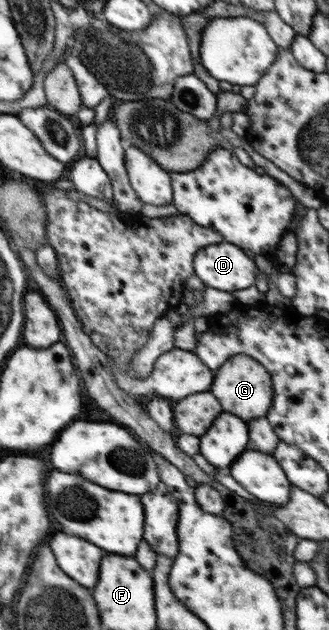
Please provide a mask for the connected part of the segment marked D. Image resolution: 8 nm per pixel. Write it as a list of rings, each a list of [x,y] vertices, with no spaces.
[[[225,241],[207,245],[194,257],[194,275],[206,287],[231,293],[255,285],[258,267],[244,250]]]

